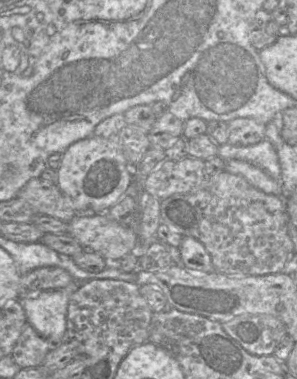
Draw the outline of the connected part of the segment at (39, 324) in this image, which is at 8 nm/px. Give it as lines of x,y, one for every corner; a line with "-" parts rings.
73,281
62,289
43,291
36,297
20,301
27,323
53,344
58,345
64,341
69,299
79,284

